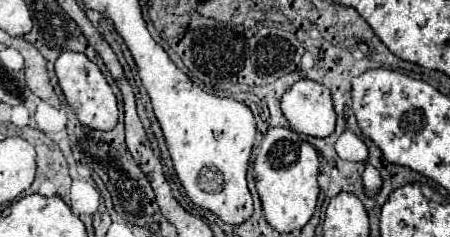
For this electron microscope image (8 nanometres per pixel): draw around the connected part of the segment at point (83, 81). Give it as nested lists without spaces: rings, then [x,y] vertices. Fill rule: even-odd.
[[[62,52],[60,58],[56,60],[56,76],[58,76],[58,84],[64,92],[70,108],[74,110],[76,118],[80,120],[80,124],[90,126],[94,130],[112,130],[116,126],[116,122],[118,122],[116,94],[110,88],[110,84],[106,82],[100,68],[86,54]]]

